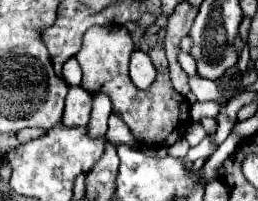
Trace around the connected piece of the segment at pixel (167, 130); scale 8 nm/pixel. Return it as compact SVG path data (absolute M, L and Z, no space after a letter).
M90 27L90 31L86 31L84 35L84 43L76 59L84 71L82 87L88 93L106 93L112 99L112 113L116 113L126 125L130 125L130 131L140 143L154 143L158 147L168 147L176 139L180 139L188 127L188 101L178 91L174 91L170 83L168 61L162 51L164 29L160 29L158 33L160 41L152 49L158 77L148 91L136 89L130 81L129 56L133 51L133 42L125 27Z

